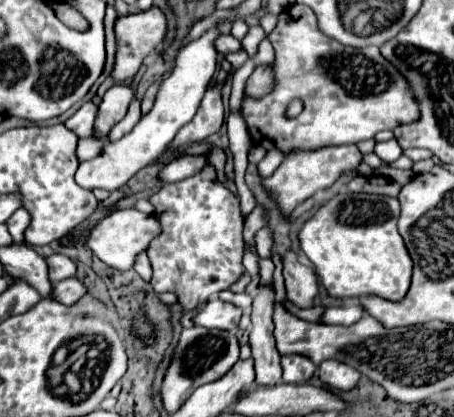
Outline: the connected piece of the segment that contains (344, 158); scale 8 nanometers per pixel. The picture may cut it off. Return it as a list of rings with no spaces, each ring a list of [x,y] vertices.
[[[338,145],[338,147],[326,147],[316,149],[314,153],[288,153],[288,157],[282,161],[282,165],[274,171],[272,177],[264,179],[264,185],[276,195],[276,201],[284,215],[292,213],[294,207],[308,197],[312,197],[320,189],[328,189],[344,171],[356,169],[362,161],[362,153],[356,145]]]

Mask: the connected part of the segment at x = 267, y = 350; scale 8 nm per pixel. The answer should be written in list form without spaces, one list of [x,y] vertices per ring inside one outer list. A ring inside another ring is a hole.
[[[260,287],[258,295],[252,303],[252,331],[250,331],[250,347],[252,347],[252,359],[256,369],[256,383],[258,385],[278,385],[282,379],[282,367],[280,367],[280,353],[274,343],[274,293],[268,287]]]

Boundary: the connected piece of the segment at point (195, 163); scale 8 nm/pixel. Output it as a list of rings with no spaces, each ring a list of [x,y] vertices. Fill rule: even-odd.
[[[208,153],[202,155],[184,155],[176,161],[172,161],[170,165],[166,165],[160,173],[160,181],[162,183],[174,183],[174,181],[182,181],[186,177],[192,177],[194,173],[198,173],[200,169],[204,169],[208,163]]]

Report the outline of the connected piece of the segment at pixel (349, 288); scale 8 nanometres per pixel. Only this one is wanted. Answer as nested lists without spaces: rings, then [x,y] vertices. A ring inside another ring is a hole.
[[[340,193],[322,205],[302,227],[300,245],[316,265],[326,291],[336,299],[376,295],[388,301],[402,301],[410,289],[412,261],[398,233],[400,205],[396,197]]]

